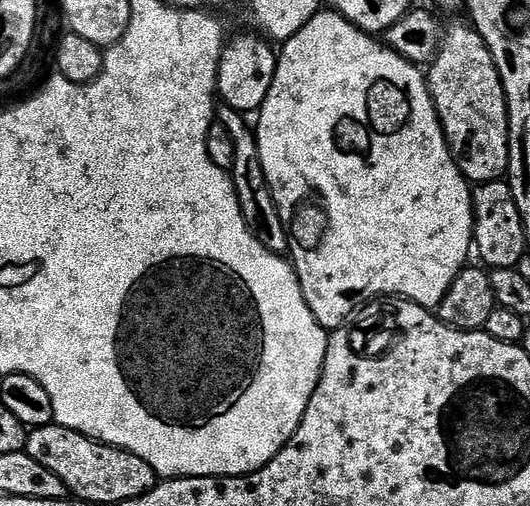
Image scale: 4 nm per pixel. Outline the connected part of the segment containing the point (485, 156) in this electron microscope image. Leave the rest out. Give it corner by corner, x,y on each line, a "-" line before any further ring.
468,22
446,26
441,37
441,46
427,71
429,92
437,115
441,119
441,128
445,140
449,143
449,152
457,167
465,174
470,184
489,183
492,179
501,179
509,169
509,106
505,100
503,81
499,69
478,33
476,27

